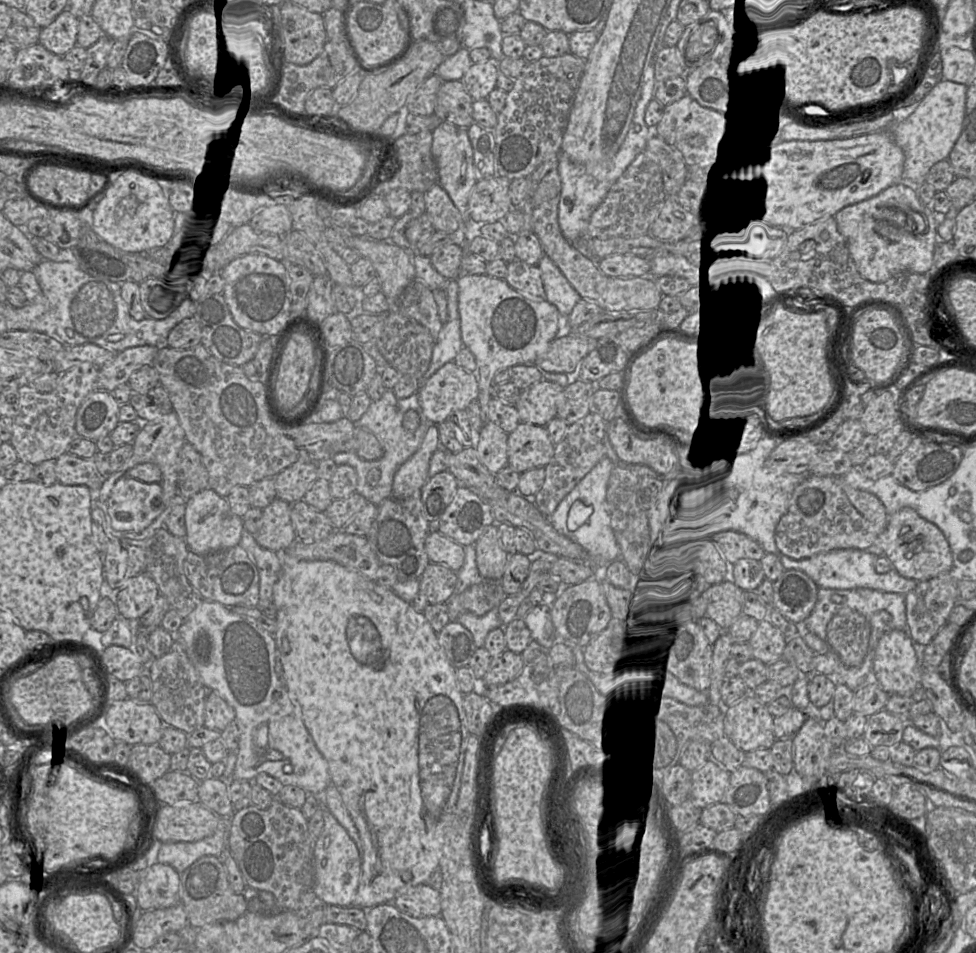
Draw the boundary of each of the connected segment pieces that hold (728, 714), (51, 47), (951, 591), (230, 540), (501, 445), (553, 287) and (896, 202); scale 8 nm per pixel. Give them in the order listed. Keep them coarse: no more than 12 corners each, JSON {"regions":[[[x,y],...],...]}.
{"regions":[[[750,692],[723,710],[724,736],[745,753],[777,740]],[[61,12],[41,29],[39,43],[64,56],[77,44],[79,18]],[[950,573],[904,595],[906,632],[926,646],[949,621],[959,592]],[[211,488],[186,501],[184,539],[206,555],[239,545],[242,518]],[[485,422],[475,447],[494,475],[508,465],[508,434]],[[548,256],[538,267],[545,300],[567,318],[581,296]],[[894,184],[833,218],[864,279],[929,274],[939,216]]]}

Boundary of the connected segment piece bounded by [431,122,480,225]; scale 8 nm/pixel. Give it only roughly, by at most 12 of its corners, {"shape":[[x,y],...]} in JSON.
{"shape":[[467,128],[432,131],[438,183],[469,221],[468,198],[480,178]]}

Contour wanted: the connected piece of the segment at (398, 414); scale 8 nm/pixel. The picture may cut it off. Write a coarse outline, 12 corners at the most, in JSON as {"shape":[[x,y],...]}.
{"shape":[[386,389],[354,423],[384,448],[378,460],[355,452],[332,459],[356,470],[356,492],[378,506],[397,469],[436,424],[418,393]]}

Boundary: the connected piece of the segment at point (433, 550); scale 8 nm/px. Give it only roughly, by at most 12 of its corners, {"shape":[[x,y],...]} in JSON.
{"shape":[[437,530],[427,536],[431,563],[458,571],[464,546]]}

